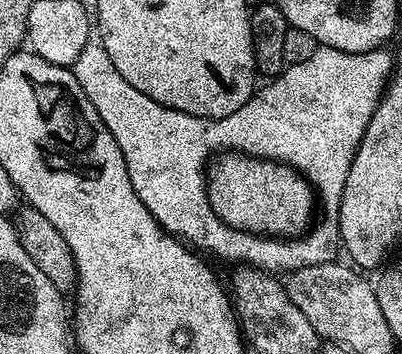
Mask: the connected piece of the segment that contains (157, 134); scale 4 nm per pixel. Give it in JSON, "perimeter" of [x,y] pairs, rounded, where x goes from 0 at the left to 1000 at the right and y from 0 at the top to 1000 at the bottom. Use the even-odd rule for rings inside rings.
{"perimeter":[[[251,121],[206,124],[179,186],[209,268],[234,294],[264,367],[284,387],[303,429],[313,500],[331,514],[333,548],[403,647],[430,667],[502,681],[502,692],[532,692],[532,703],[552,703],[560,715],[622,715],[627,732],[657,743],[664,766],[729,766],[823,734],[821,692],[843,689],[843,573],[873,449],[940,297],[940,277],[955,260],[940,218],[905,229],[816,229],[806,218],[806,189],[811,161],[801,155],[796,133],[776,167],[711,184],[699,206],[649,243],[662,263],[662,308],[682,297],[682,319],[692,319],[692,342],[682,342],[682,353],[662,353],[662,387],[672,387],[662,410],[672,410],[672,432],[682,432],[682,410],[692,410],[692,444],[719,446],[774,497],[796,503],[794,534],[801,534],[811,576],[811,621],[791,636],[789,655],[761,672],[741,672],[734,689],[659,681],[649,692],[582,669],[582,658],[562,658],[562,647],[542,647],[542,636],[522,624],[522,602],[512,602],[512,579],[502,568],[488,483],[493,460],[507,452],[502,421],[512,421],[512,398],[532,410],[532,398],[542,398],[542,376],[562,376],[562,364],[522,364],[522,387],[512,387],[512,336],[480,331],[475,319],[453,319],[443,308],[420,308],[415,297],[338,257],[338,246],[328,246],[328,234],[318,234],[318,223],[289,201],[284,169]]]}

